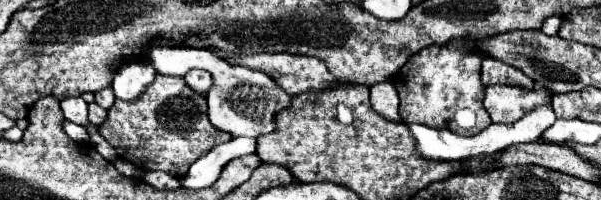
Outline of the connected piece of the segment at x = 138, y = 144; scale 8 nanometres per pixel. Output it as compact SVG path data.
M161 73L155 75L155 81L137 99L115 99L113 107L107 111L105 123L99 127L99 135L109 141L121 159L133 163L137 169L159 169L177 179L185 177L191 163L201 155L231 139L225 131L211 127L203 93L193 91L181 77Z

